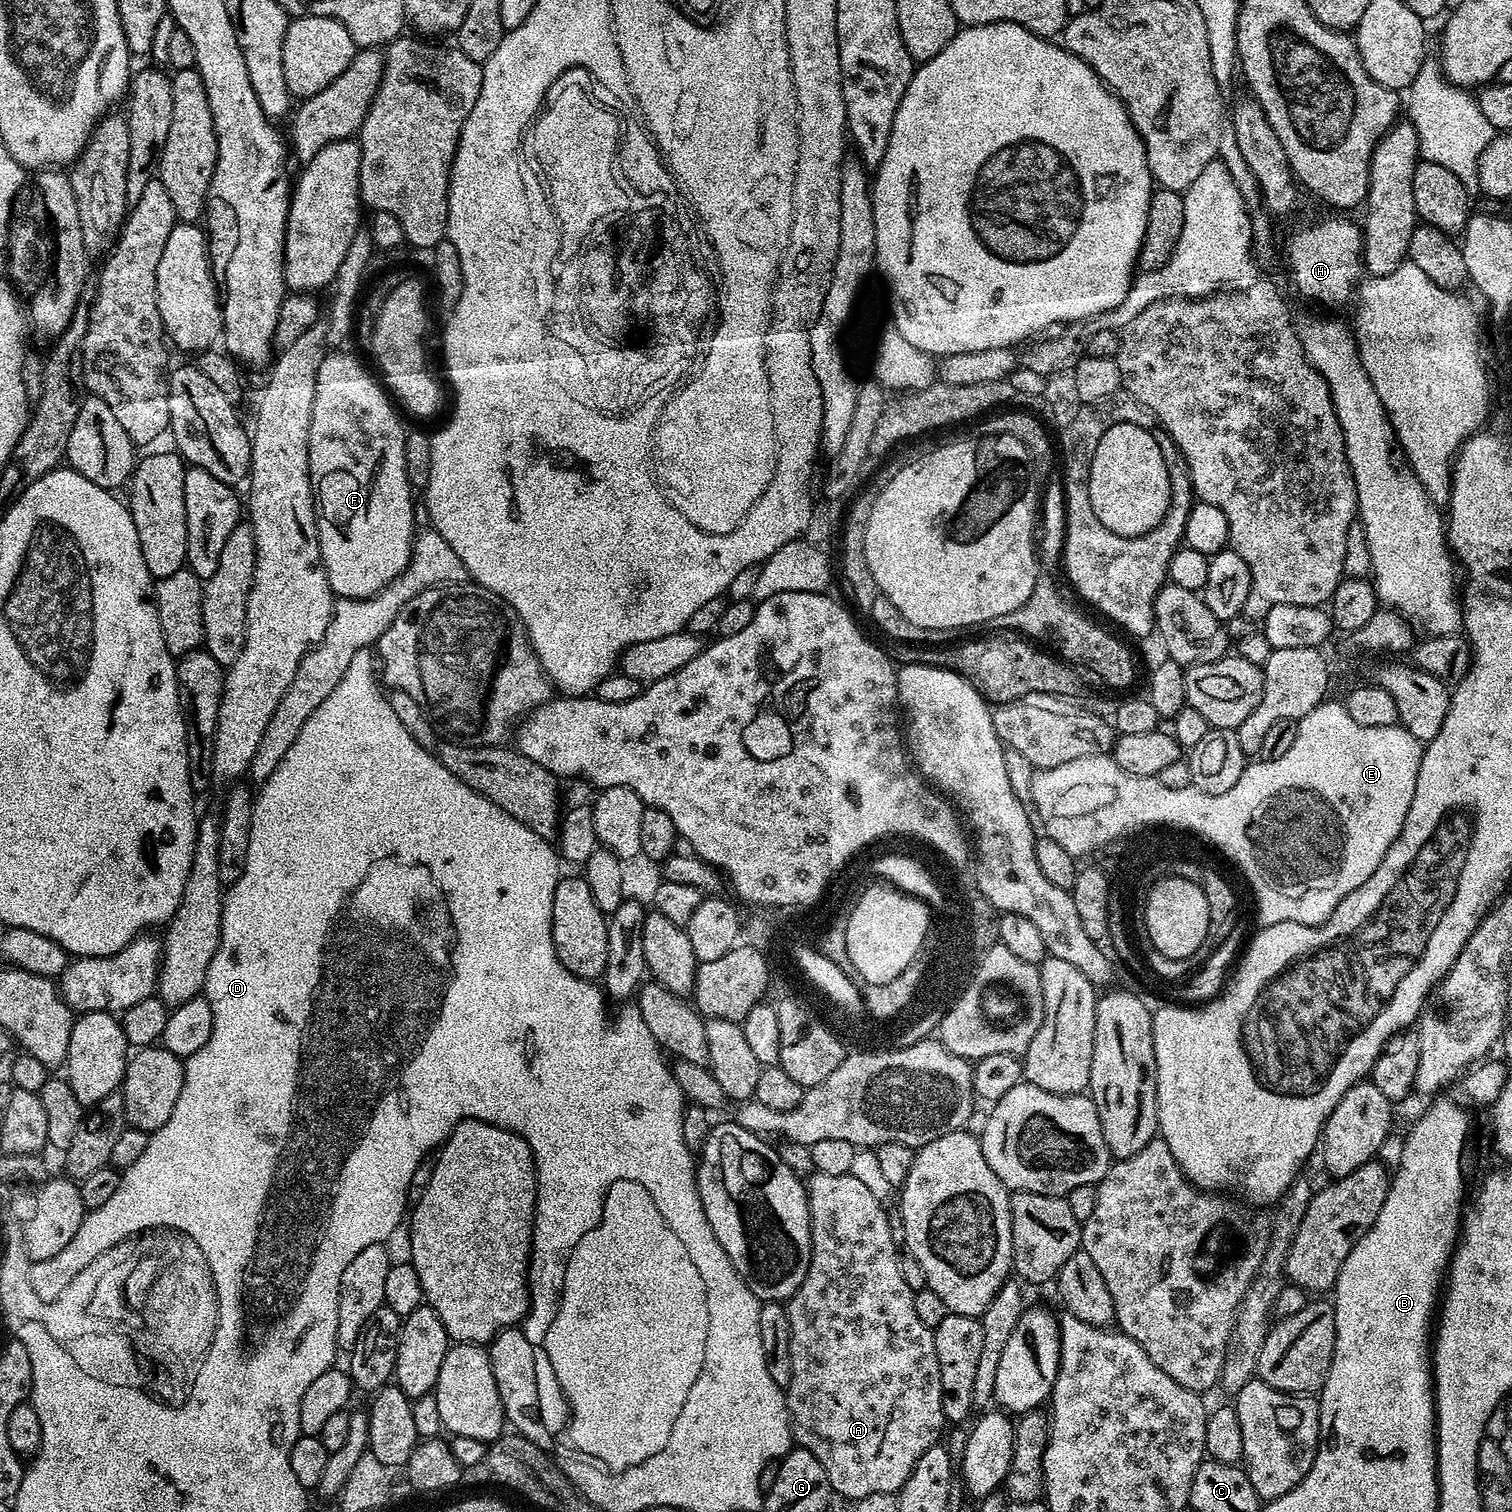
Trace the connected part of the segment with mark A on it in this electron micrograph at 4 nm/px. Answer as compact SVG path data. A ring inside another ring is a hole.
M815 1171L807 1177L806 1187L812 1231L810 1266L806 1270L806 1278L802 1278L802 1286L786 1302L790 1318L790 1382L786 1389L786 1399L792 1438L799 1447L810 1450L810 1454L822 1462L822 1470L826 1470L826 1478L837 1497L845 1496L848 1502L855 1502L866 1498L866 1494L896 1494L906 1478L910 1478L918 1458L922 1458L922 1454L926 1454L926 1450L930 1450L930 1446L937 1443L946 1432L946 1421L942 1414L942 1374L938 1374L933 1329L922 1326L922 1321L914 1310L914 1288L913 1285L908 1285L908 1280L900 1269L900 1256L896 1253L897 1237L896 1240L892 1237L888 1212L872 1193L871 1186L866 1181L859 1180L856 1174L822 1174Z

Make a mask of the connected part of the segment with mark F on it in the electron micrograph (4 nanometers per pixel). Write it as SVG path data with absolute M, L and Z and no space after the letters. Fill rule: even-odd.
M344 350L325 351L318 366L314 414L310 414L308 431L308 469L312 497L316 499L320 553L332 591L345 600L365 600L377 596L385 586L394 582L394 578L398 578L398 574L402 574L402 570L406 570L418 525L412 513L414 489L406 478L406 427L396 413L397 405L375 375L372 377L350 353L340 351Z

